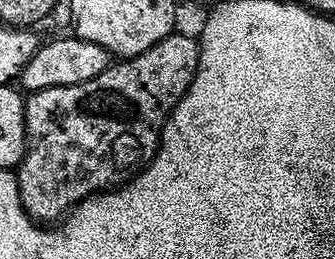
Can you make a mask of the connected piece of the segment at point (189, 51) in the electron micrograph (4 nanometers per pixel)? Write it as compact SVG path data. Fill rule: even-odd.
M173 34L143 56L111 65L90 82L71 84L68 88L47 88L27 97L24 105L26 151L18 168L18 179L20 197L33 221L49 226L53 216L60 215L68 204L76 204L80 196L94 195L94 200L88 204L112 200L121 186L151 165L162 147L162 126L169 123L170 114L187 96L196 79L201 47L199 39ZM112 94L120 94L120 104L124 108L116 109Z

